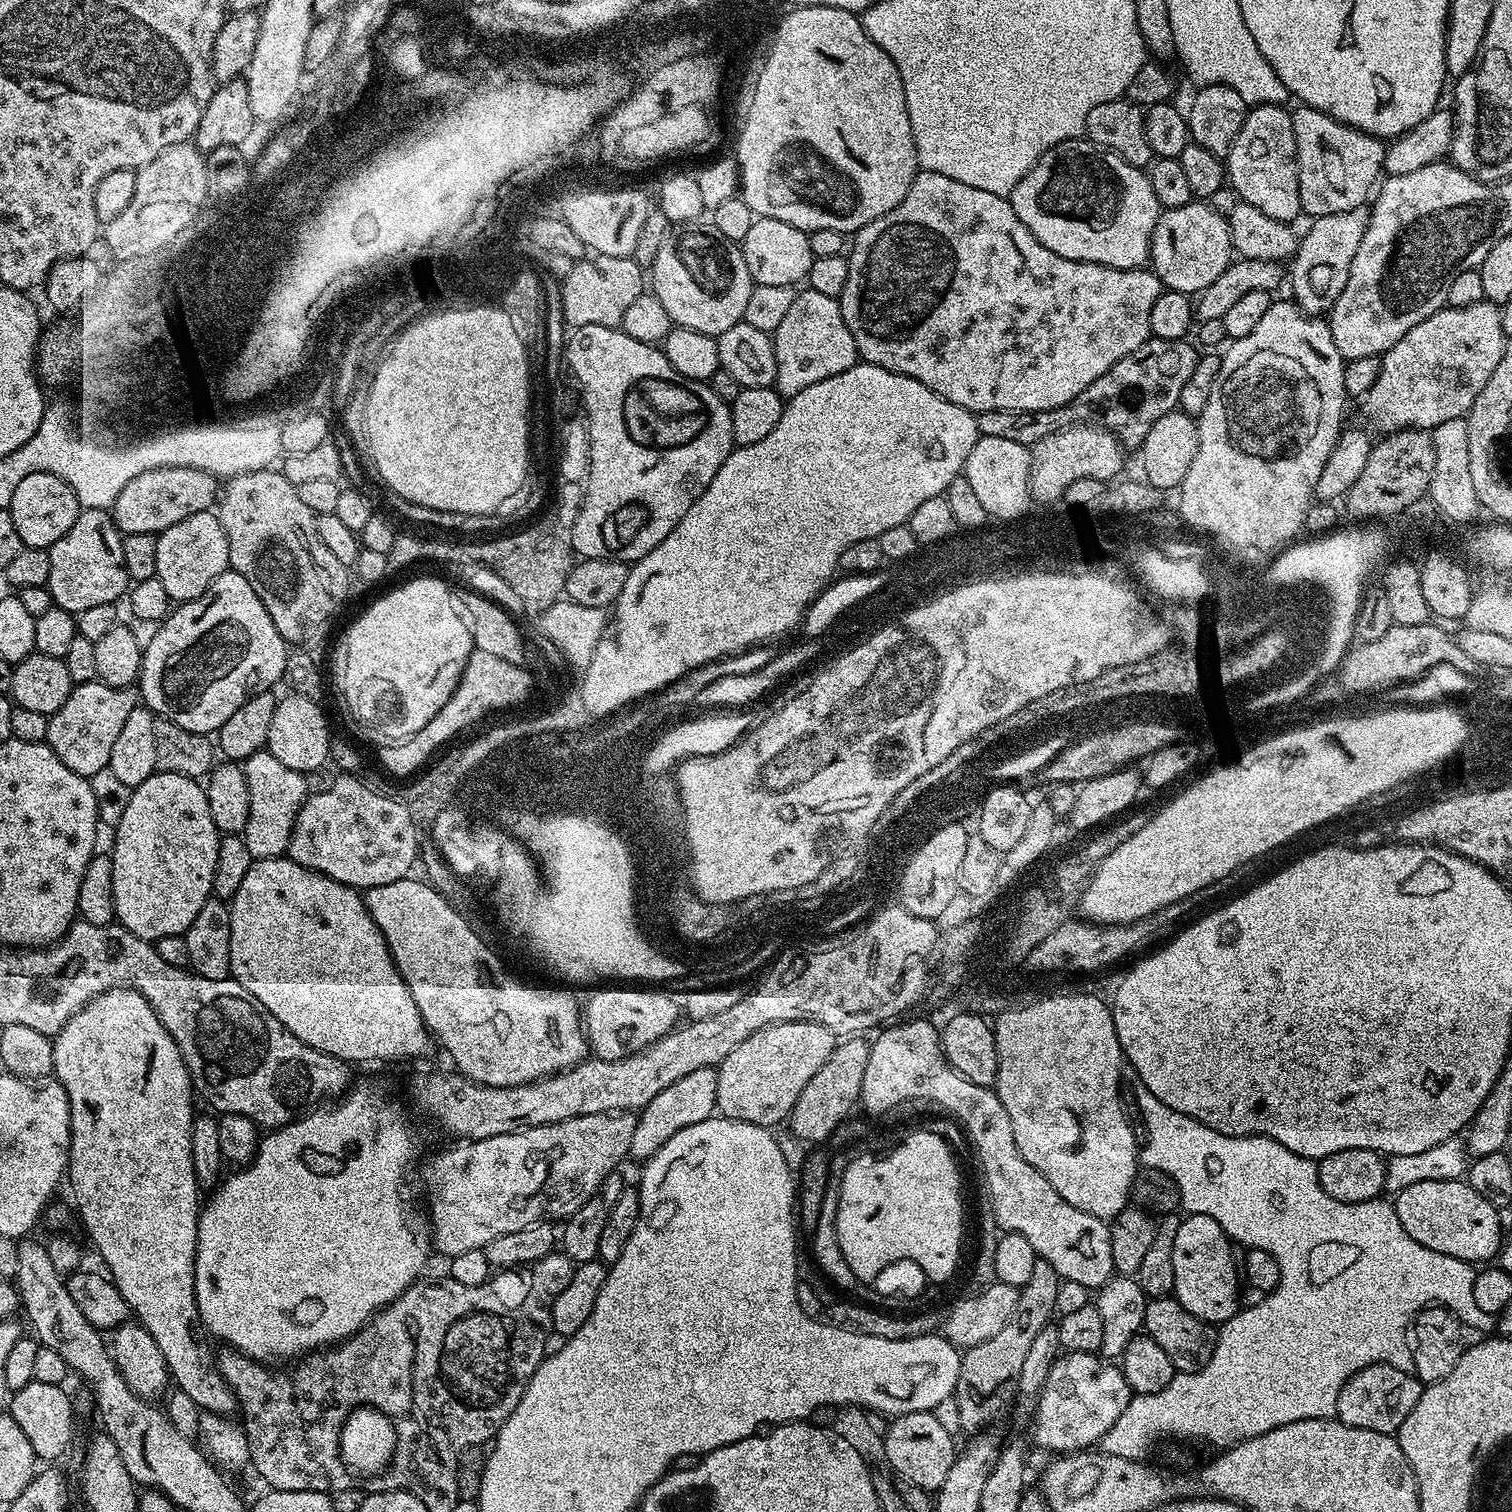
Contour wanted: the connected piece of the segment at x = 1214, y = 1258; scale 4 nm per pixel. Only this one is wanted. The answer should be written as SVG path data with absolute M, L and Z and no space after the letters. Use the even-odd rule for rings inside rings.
M1206 1214L1185 1215L1174 1234L1174 1299L1205 1324L1224 1324L1242 1307L1242 1280L1232 1248L1233 1241L1228 1239L1222 1226Z

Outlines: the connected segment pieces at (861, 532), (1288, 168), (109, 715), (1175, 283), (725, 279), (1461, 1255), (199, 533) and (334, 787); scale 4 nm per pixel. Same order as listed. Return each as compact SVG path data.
M858 362L850 370L842 370L842 374L834 374L830 378L822 378L822 382L814 382L814 386L806 386L798 394L787 397L782 418L778 418L778 426L762 438L762 442L733 447L732 453L722 462L718 474L706 486L706 490L686 510L682 522L666 534L666 538L650 554L635 561L628 569L626 586L622 586L622 594L614 605L616 621L611 621L610 631L600 641L596 651L596 664L590 665L588 688L584 688L584 700L588 700L588 709L596 712L608 712L608 708L616 708L620 700L628 700L628 696L636 696L636 692L644 692L644 688L652 688L659 693L673 684L694 668L711 664L725 656L743 652L761 642L768 642L771 636L780 636L788 632L807 613L813 600L824 591L830 581L837 575L840 559L846 546L854 546L854 542L874 540L890 526L903 524L926 502L926 498L947 493L950 482L964 471L964 463L974 450L977 440L981 437L976 428L976 416L968 409L942 398L938 393L931 392L923 382L912 376L900 376L885 368L873 364Z
M1258 104L1249 111L1242 122L1242 130L1234 138L1226 157L1226 180L1243 203L1262 210L1269 218L1278 218L1278 222L1292 224L1302 216L1302 198L1300 197L1300 171L1296 165L1296 139L1292 125L1292 112L1278 104Z
M93 682L75 685L66 702L53 712L48 722L47 743L70 770L91 778L98 770L108 767L110 749L118 739L130 710L138 706L138 696L131 687L111 688L109 684Z
M1193 202L1161 211L1152 235L1150 264L1165 289L1201 294L1221 278L1233 260L1234 249L1228 221L1211 203Z
M692 226L684 232L680 237L675 240L674 243L669 242L662 246L662 250L658 250L658 258L654 258L652 267L650 269L650 288L654 295L658 298L658 302L662 302L662 306L666 306L666 314L670 314L673 325L689 328L690 330L698 330L702 334L707 336L720 336L726 330L730 330L730 326L741 323L744 318L744 311L746 310L746 302L750 298L750 290L754 287L752 283L752 275L750 270L746 270L746 258L740 252L739 243L722 238L722 234L718 234L718 230L711 226L705 226L705 228L696 228L700 226Z
M1467 1179L1414 1182L1414 1186L1395 1193L1394 1207L1402 1230L1406 1230L1414 1242L1438 1250L1438 1254L1469 1262L1488 1262L1500 1251L1502 1235L1497 1205L1486 1202L1478 1190L1468 1185Z
M215 511L190 514L182 522L174 522L164 532L156 536L158 546L157 578L166 586L173 602L193 600L203 594L223 572L229 571L228 535L220 525L219 515Z
M340 774L337 775L337 780L333 782L329 788L324 788L321 792L313 791L308 799L304 801L304 805L300 808L300 813L296 815L294 822L294 830L292 837L288 843L288 851L286 853L288 859L298 862L307 868L315 868L318 872L323 872L325 876L332 876L336 880L340 880L343 884L349 884L351 888L357 890L367 890L369 888L377 888L378 886L386 886L390 882L398 882L405 879L409 875L408 872L412 868L412 863L417 863L418 852L416 856L416 820L413 809L405 803L403 799L398 798L395 800L392 796L387 796L384 792L375 792L372 788L367 788L362 781L359 780L360 776L356 774Z

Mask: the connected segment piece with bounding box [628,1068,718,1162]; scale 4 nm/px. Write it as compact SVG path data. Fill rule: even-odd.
M703 1068L694 1070L694 1074L686 1074L686 1078L678 1078L674 1086L666 1086L662 1094L650 1098L645 1108L639 1109L634 1126L634 1138L630 1138L630 1150L628 1156L631 1159L647 1162L678 1130L682 1130L691 1124L697 1124L703 1120L713 1119L716 1107L716 1091L718 1090L718 1078L716 1068Z

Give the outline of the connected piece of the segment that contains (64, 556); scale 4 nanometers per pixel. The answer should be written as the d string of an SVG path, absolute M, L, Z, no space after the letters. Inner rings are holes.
M84 508L77 514L74 526L48 549L50 578L47 588L53 605L79 614L90 606L116 604L129 591L130 577L124 557L124 536L107 508Z

